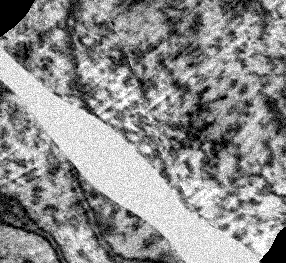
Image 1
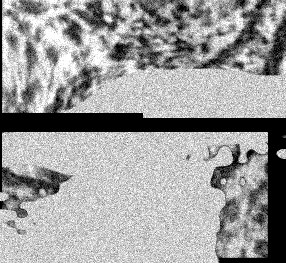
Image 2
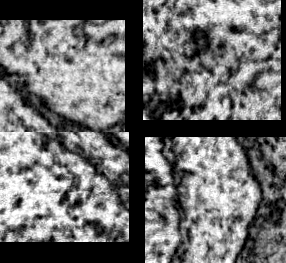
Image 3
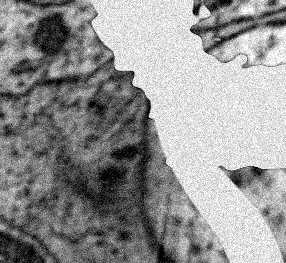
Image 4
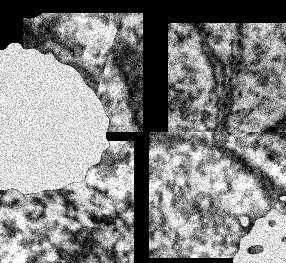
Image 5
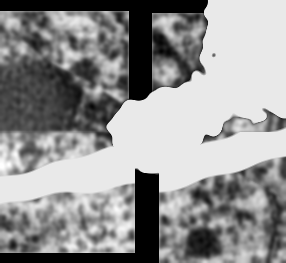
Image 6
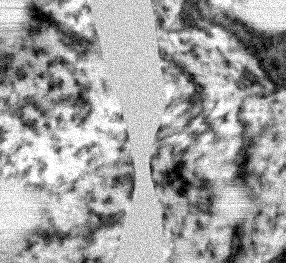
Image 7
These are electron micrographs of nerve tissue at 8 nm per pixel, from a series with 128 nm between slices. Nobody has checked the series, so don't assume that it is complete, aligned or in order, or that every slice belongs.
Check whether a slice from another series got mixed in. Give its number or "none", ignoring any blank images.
4

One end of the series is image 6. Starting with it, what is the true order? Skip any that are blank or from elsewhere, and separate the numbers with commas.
6, 1, 7, 5, 2, 3

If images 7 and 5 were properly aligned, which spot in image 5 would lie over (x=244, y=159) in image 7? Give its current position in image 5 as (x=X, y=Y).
(x=246, y=51)

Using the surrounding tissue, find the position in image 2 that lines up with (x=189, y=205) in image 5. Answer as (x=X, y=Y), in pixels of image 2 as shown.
(x=210, y=0)

